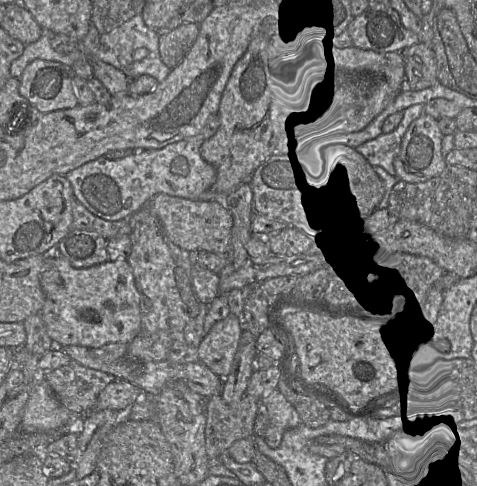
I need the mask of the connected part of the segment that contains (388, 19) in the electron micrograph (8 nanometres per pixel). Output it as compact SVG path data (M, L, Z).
M374 4L363 17L355 18L350 35L355 49L370 50L378 53L401 52L406 48L421 43L417 34L402 25L398 14L393 9Z

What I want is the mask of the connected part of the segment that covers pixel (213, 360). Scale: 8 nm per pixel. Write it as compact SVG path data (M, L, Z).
M230 313L204 336L198 349L198 361L224 379L231 372L242 332L242 317Z

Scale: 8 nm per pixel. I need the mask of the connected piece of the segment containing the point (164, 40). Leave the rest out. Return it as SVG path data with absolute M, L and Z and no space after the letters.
M184 23L160 33L159 51L163 62L173 69L186 56L200 32L198 23Z

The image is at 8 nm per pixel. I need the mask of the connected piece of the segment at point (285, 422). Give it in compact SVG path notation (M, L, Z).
M278 388L265 395L260 404L269 418L265 440L269 447L276 449L281 445L284 433L302 423L301 418Z

